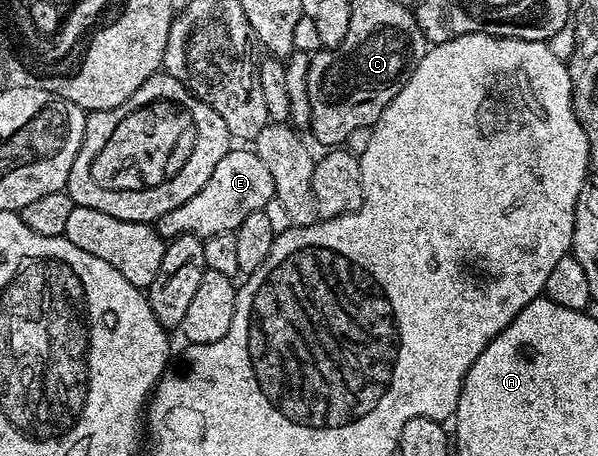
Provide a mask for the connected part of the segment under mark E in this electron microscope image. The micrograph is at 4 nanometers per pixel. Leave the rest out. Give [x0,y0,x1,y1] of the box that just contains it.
[154,147,276,239]

